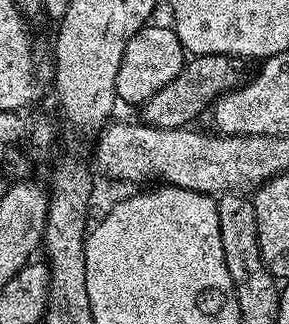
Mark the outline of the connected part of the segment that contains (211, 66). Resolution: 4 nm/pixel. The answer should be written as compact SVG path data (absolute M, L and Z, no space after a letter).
M197 55L188 58L183 68L162 87L153 97L141 104L142 122L148 127L181 127L186 128L203 110L210 108L223 95L228 95L244 82L245 74L240 60L230 55Z

